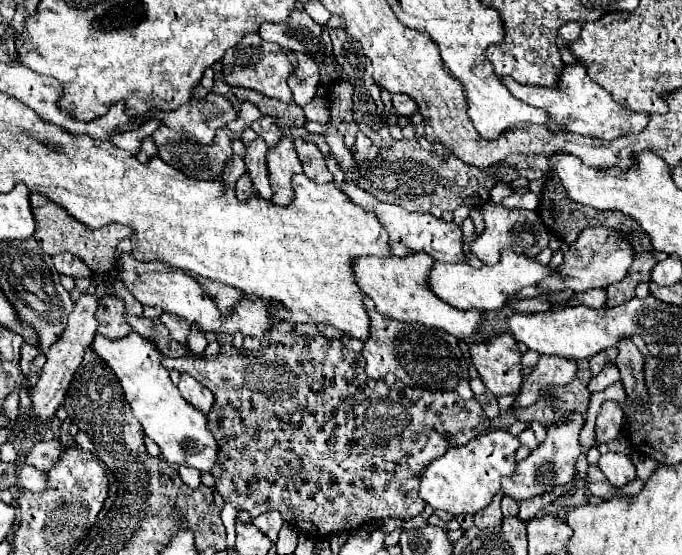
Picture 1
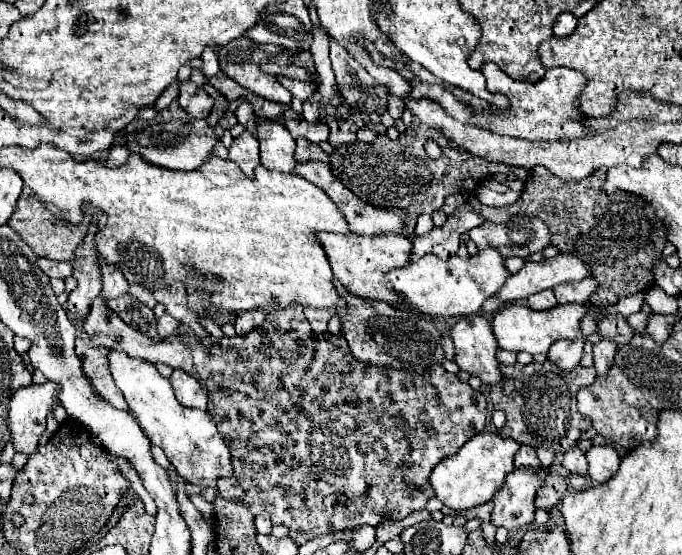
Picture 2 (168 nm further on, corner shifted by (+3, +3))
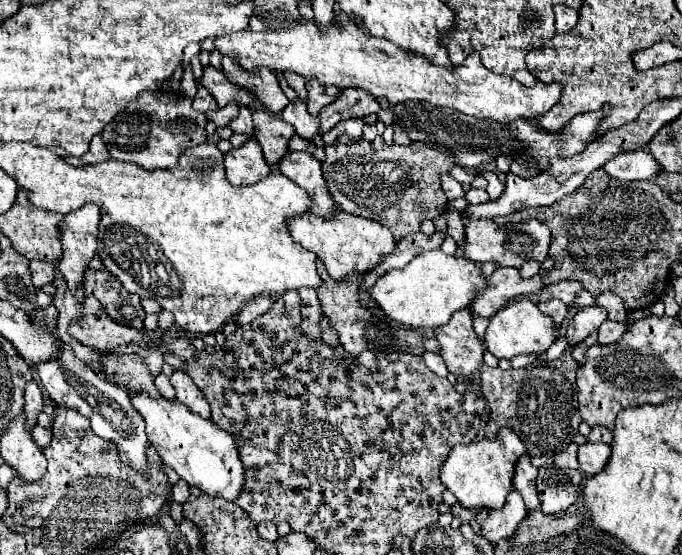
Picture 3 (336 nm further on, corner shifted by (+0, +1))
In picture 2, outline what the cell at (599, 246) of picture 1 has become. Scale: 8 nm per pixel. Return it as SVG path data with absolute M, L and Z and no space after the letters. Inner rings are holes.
M558 254L544 262L526 262L518 272L510 274L504 286L496 292L500 302L522 300L562 282L580 282L590 276L588 266L576 256Z

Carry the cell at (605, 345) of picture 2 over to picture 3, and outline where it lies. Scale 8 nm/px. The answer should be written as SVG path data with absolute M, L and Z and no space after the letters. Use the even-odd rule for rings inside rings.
M605 320L601 326L599 326L599 344L613 344L617 342L623 332L627 330L625 324L619 324L619 322L611 322L611 320Z

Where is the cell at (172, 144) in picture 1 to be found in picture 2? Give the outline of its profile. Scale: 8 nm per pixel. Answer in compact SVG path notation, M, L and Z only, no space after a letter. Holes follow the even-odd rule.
M174 98L170 106L166 106L158 116L150 120L132 120L124 128L124 146L132 152L142 156L142 160L154 164L154 166L164 166L168 170L196 170L206 162L210 156L214 144L218 142L214 130L208 126L206 120L196 120L188 116L180 106L178 100Z

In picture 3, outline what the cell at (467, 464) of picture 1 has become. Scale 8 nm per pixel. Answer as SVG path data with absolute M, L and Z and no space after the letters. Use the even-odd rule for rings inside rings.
M503 428L495 440L483 438L479 442L455 446L441 468L441 482L455 494L463 508L501 508L507 494L513 490L515 462L523 454L527 454L527 448L519 436L511 428Z

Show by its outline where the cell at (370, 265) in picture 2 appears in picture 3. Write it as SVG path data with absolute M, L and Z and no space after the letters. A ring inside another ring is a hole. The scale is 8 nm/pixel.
M337 212L333 220L325 220L315 214L299 216L287 222L289 232L295 242L305 246L307 250L315 252L321 262L325 264L329 276L333 280L343 280L351 276L351 272L357 272L357 276L365 276L373 268L379 266L379 260L387 256L387 252L395 250L397 240L391 236L391 230L379 226L375 220L367 220L361 216L353 216L347 212Z

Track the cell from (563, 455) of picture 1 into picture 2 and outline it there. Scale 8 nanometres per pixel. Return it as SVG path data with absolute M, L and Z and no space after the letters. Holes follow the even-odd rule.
M518 468L508 474L504 488L494 496L494 510L490 522L506 530L526 528L534 520L534 494L544 484L548 470L540 472Z

